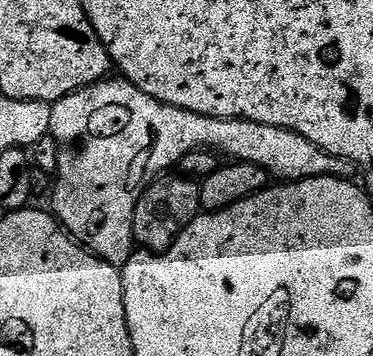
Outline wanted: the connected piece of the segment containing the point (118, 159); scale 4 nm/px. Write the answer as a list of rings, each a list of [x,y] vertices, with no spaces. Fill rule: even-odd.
[[[109,76],[93,86],[75,90],[70,96],[51,103],[51,108],[51,137],[64,148],[80,141],[80,151],[77,154],[64,152],[60,155],[58,173],[55,175],[56,191],[52,194],[52,202],[56,205],[55,217],[85,250],[117,268],[124,267],[134,253],[132,221],[138,200],[148,186],[157,178],[167,175],[180,163],[182,156],[190,152],[211,148],[225,159],[258,164],[258,168],[281,183],[300,182],[303,178],[348,178],[354,170],[352,163],[322,152],[317,146],[310,144],[306,136],[298,136],[298,132],[247,122],[241,118],[211,118],[198,112],[186,112],[182,108],[154,100],[154,96],[146,96],[146,92],[134,88],[134,84],[125,82],[120,76]]]

